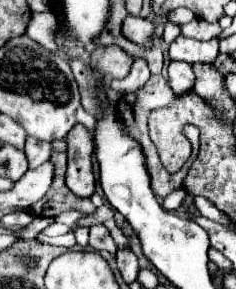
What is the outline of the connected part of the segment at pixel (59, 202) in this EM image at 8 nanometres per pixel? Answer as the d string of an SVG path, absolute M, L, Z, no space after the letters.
M52 152L50 162L54 164L54 180L50 190L46 192L44 200L32 204L28 208L30 214L36 216L46 216L46 218L54 218L62 212L68 210L78 210L82 214L92 214L96 210L96 206L88 200L88 198L78 198L74 196L68 186L64 184L64 172L66 172L66 152Z

